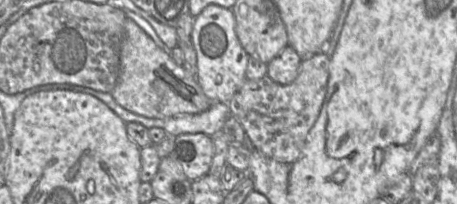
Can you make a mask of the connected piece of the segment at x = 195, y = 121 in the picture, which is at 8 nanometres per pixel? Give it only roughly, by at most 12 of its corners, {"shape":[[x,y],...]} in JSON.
{"shape":[[72,85],[105,103],[125,123],[162,128],[168,136],[214,137],[230,115],[228,103],[201,113],[156,119],[132,113],[109,93]]}

